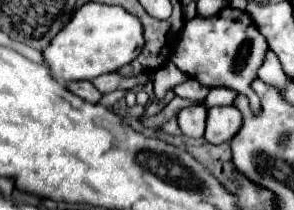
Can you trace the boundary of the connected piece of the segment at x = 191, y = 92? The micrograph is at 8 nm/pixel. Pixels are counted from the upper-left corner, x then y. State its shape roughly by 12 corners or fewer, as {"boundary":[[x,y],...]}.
{"boundary":[[192,79],[176,85],[178,97],[202,103],[206,87]]}

